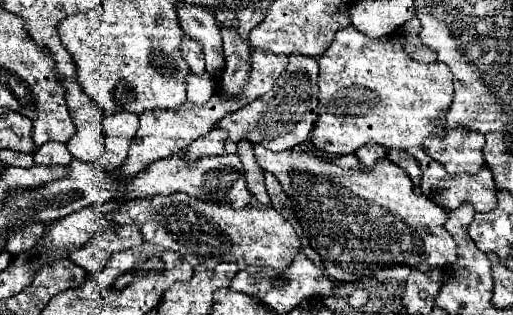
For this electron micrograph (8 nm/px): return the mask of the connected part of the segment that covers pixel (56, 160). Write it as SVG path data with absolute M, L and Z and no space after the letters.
M47 142L35 152L35 164L41 166L69 166L71 160L73 156L69 154L67 146L59 142Z

